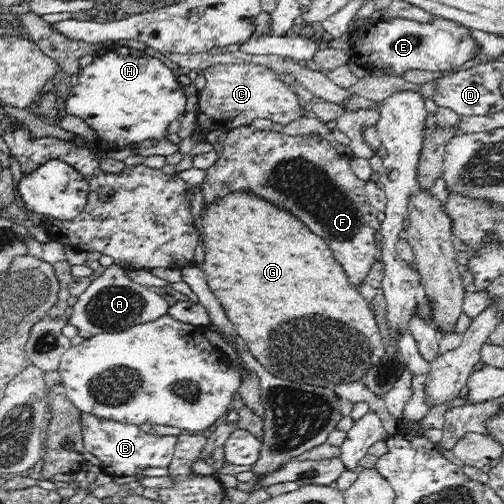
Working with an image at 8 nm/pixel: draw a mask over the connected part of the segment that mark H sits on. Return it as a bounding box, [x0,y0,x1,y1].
[62,43,186,150]

